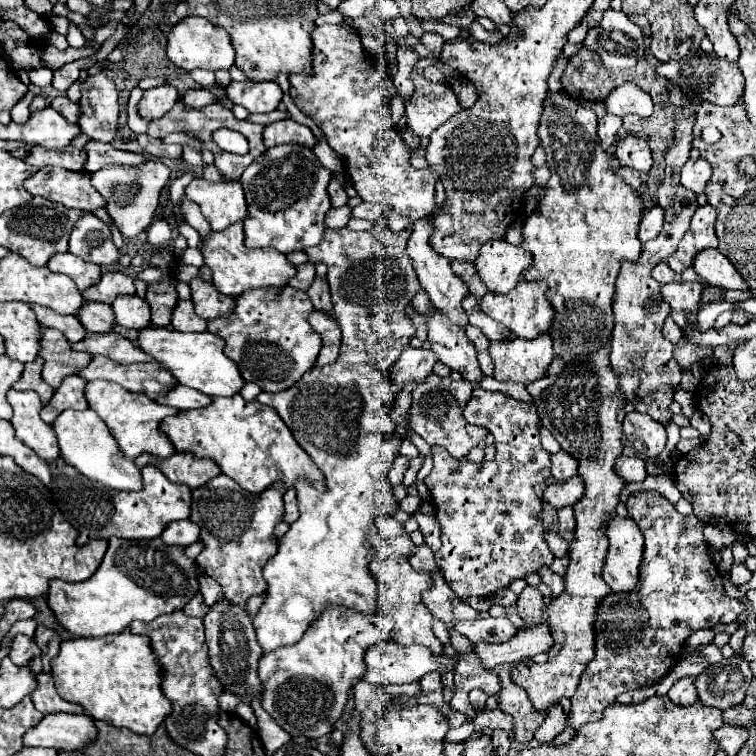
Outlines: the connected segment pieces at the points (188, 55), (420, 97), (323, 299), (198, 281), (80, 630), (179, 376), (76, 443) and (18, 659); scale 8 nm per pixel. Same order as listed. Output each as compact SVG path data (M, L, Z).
M186 17L176 25L172 25L168 33L166 53L168 53L168 59L184 71L192 71L196 67L202 67L208 71L230 69L234 63L234 47L230 43L230 35L226 35L222 27L214 27L208 19L202 19L202 17Z
M414 69L410 79L414 81L414 93L406 103L408 129L418 137L428 137L462 107L450 85L428 81L422 71Z
M316 277L314 283L312 283L312 287L310 287L306 293L308 293L308 297L312 299L314 309L318 309L318 311L330 315L332 319L336 319L336 315L334 315L334 305L332 305L332 299L330 299L330 289L328 289L328 281L326 281L326 279Z
M200 275L192 277L188 285L192 289L194 309L202 319L210 321L228 315L234 309L234 299L230 299L230 295L222 295L220 291L216 291L216 287L202 279Z
M160 537L126 541L108 539L108 551L96 573L80 583L52 579L48 587L48 607L56 621L76 637L102 637L124 631L132 621L152 621L162 613L182 609L198 593L198 565L184 557L182 547L170 547Z
M146 327L138 333L138 347L152 355L156 363L164 365L180 385L194 387L206 395L230 397L238 393L244 385L238 367L224 355L224 340L208 331L179 332L168 327Z
M66 409L52 423L52 429L56 431L62 459L66 463L70 463L78 473L86 475L88 479L92 479L96 483L112 487L112 489L124 489L124 491L140 491L142 489L140 469L134 465L134 461L130 461L122 455L114 437L110 435L108 427L92 409L84 409L84 411Z
M16 635L10 647L10 655L8 655L14 663L18 665L26 665L30 667L30 671L34 671L34 675L38 675L42 671L42 663L40 663L40 649L34 643L32 637L26 635Z

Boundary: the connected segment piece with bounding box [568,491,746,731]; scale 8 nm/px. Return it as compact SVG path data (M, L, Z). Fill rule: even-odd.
M640 491L630 495L626 507L628 507L628 515L636 521L638 529L644 531L644 539L646 539L644 559L640 565L640 581L638 587L634 587L634 591L618 593L618 595L608 593L602 599L602 603L598 603L596 621L594 621L596 655L588 663L582 681L578 685L578 691L570 699L572 707L568 711L568 725L574 731L578 731L582 725L590 721L602 719L602 711L608 705L612 705L620 693L646 687L648 683L652 685L660 683L672 671L672 667L684 657L686 639L690 637L692 631L712 629L714 625L720 623L720 617L730 609L736 613L746 609L744 603L740 603L738 599L730 599L724 593L722 575L716 563L708 555L708 543L702 533L704 525L694 513L680 515L676 507L656 491Z

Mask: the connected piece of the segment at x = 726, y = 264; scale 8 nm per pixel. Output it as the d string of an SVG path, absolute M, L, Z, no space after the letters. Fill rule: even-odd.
M704 249L694 257L692 269L704 279L708 285L716 285L722 289L750 289L742 275L734 269L734 265L718 251Z

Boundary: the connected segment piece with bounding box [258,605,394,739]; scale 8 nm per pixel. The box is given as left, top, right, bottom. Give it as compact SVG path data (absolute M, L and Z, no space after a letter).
M330 605L296 645L278 647L260 659L262 707L292 737L318 739L330 735L344 713L350 689L364 677L364 653L368 645L388 641L392 627L394 623L380 613L362 615Z

